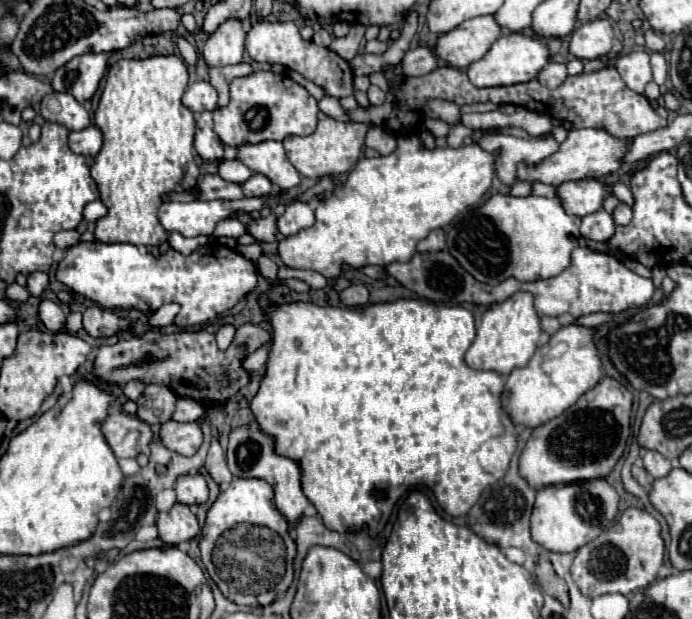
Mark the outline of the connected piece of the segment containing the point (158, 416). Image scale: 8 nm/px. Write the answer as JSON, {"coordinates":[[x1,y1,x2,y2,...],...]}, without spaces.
{"coordinates":[[148,385,144,389,144,393,140,395,138,403,138,411,136,417,146,421,148,425,162,425,166,421,172,419,174,407,176,407,176,395,170,387,164,385]]}

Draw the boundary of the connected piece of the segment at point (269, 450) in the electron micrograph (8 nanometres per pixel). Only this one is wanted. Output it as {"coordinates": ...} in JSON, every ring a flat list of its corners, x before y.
{"coordinates":[[248,425,248,427,238,427,230,433,228,467,234,477,256,477,256,479,264,479,266,483,270,483,274,487,276,509,288,523,294,523,304,515,304,509,308,507,308,499,300,487,300,467,296,461,276,455,272,437,262,433,260,427]]}

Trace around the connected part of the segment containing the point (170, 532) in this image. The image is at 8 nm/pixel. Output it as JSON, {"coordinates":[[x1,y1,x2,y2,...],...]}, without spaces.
{"coordinates":[[176,503,166,513,158,513,156,527,158,527,158,537,166,545,178,545,182,541,190,541,200,533,196,515,190,511,188,505,182,503]]}

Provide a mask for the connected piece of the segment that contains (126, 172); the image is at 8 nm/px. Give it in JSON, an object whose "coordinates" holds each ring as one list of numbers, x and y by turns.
{"coordinates":[[148,57,120,59,106,77,100,103,94,113,94,123,104,135,104,145,94,159,92,177,98,183,100,199,108,207,108,215,96,221,94,237,102,243,132,243,132,245,162,245,168,241,168,231,160,225,156,213,166,193,190,191,198,181,198,165,192,155,194,115,182,105,182,95,188,85,188,71,180,57]]}

